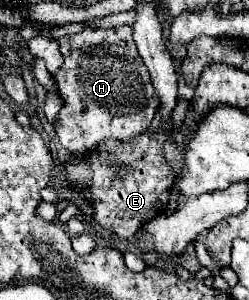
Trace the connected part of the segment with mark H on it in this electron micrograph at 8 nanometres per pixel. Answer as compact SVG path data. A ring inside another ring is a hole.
M131 25L113 29L87 27L75 35L59 37L59 45L65 63L53 77L65 105L59 111L55 131L71 155L85 155L107 139L129 141L151 125L159 99L137 53Z

